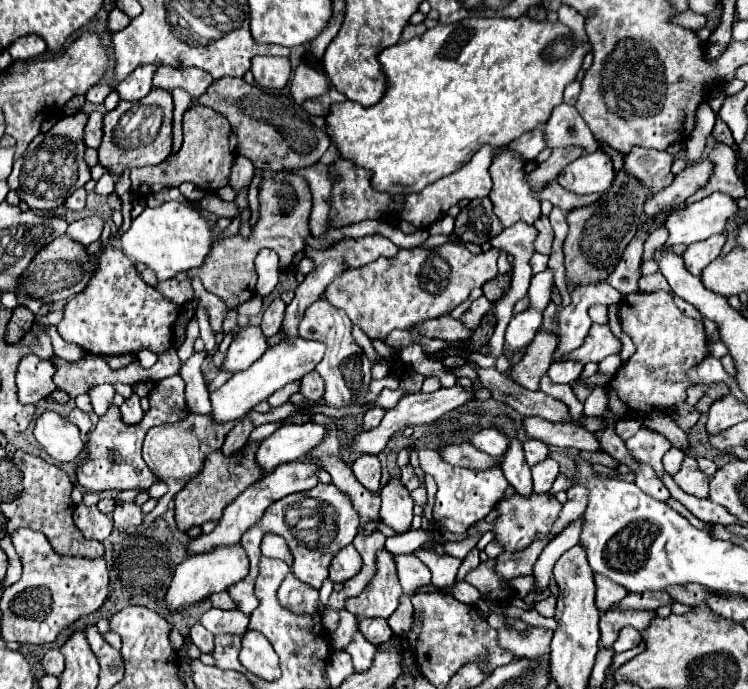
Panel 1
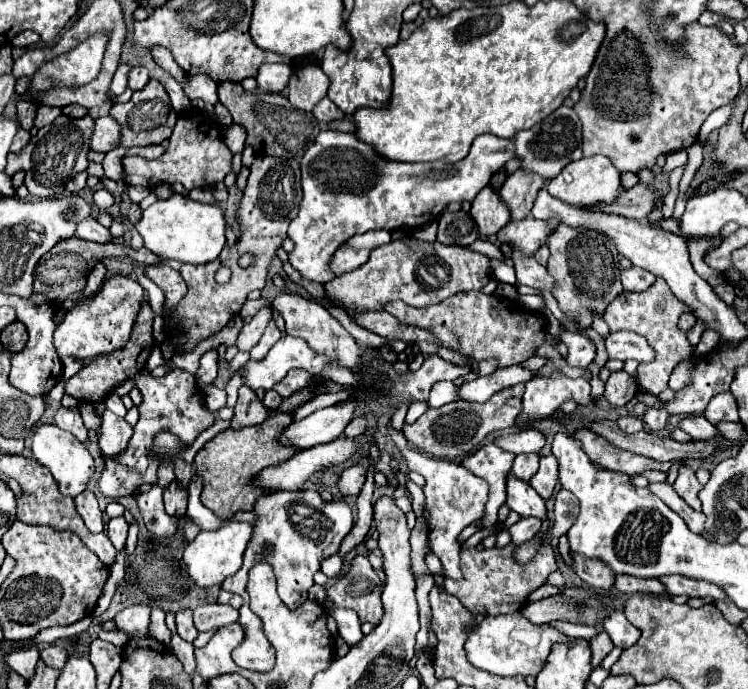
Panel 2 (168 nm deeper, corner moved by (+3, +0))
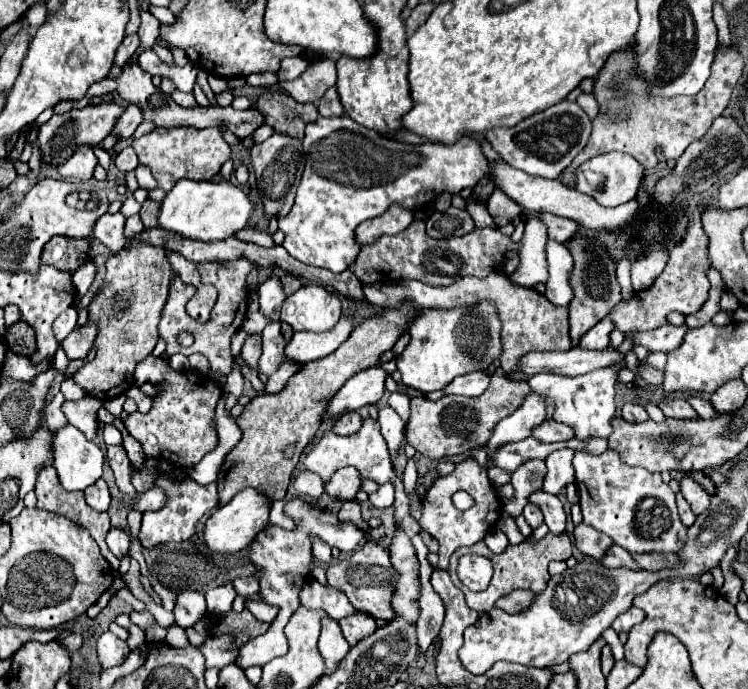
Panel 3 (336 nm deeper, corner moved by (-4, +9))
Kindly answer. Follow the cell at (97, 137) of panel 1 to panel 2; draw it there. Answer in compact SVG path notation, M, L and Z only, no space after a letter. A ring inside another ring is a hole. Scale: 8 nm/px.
M99 117L95 121L95 131L91 137L93 151L107 153L107 151L119 147L119 139L121 139L121 127L113 117Z

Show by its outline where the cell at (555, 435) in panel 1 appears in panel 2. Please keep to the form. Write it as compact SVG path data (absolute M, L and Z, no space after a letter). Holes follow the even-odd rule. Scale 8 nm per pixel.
M583 429L583 431L575 433L575 437L581 439L583 449L593 463L599 463L599 465L603 465L603 469L609 469L609 471L627 473L629 477L641 475L643 471L648 470L659 470L667 473L672 465L672 462L653 461L649 457L619 449L613 443L609 443L605 437L593 433L591 429Z

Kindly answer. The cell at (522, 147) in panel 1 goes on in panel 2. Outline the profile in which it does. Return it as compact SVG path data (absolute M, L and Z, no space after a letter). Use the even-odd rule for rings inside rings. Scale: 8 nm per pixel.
M321 131L317 139L305 149L301 157L301 189L303 199L299 203L297 217L289 223L287 237L295 243L293 251L289 253L289 263L293 269L297 269L305 279L325 285L335 275L329 269L329 261L335 253L335 249L345 243L353 233L365 233L371 229L401 229L401 227L421 227L425 223L435 221L441 211L451 201L473 201L473 197L487 187L493 173L497 173L505 161L513 159L513 141L501 139L493 135L479 135L471 151L465 159L457 163L397 163L389 161L383 155L379 155L371 145L359 141L353 133L341 133L341 131Z

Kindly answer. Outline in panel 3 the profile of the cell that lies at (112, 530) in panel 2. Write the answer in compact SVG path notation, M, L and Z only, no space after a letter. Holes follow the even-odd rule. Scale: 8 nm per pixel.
M114 526L114 528L110 528L106 542L108 542L108 548L110 548L118 558L122 558L124 554L128 554L130 534L128 534L126 528L122 528L122 526Z

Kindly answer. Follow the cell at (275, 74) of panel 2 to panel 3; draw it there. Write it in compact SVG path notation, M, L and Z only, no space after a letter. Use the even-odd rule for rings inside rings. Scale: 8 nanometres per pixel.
M296 56L296 58L284 58L280 62L278 80L294 80L294 78L298 78L306 70L306 66L308 66L308 62L304 58L300 58L300 56Z

